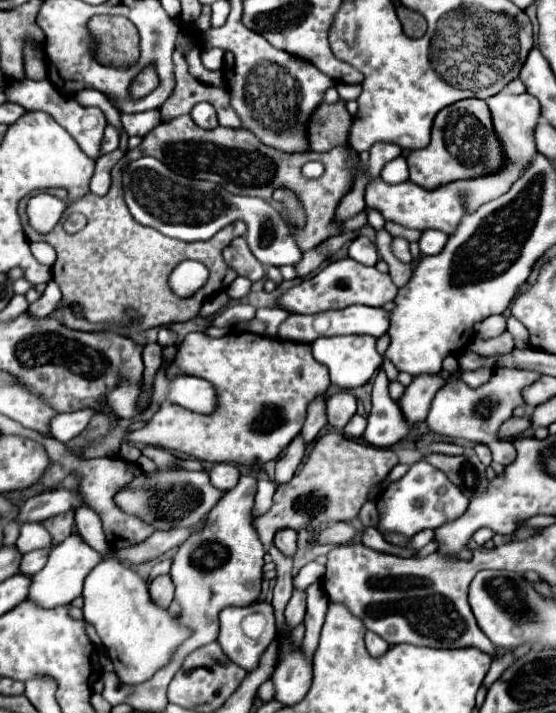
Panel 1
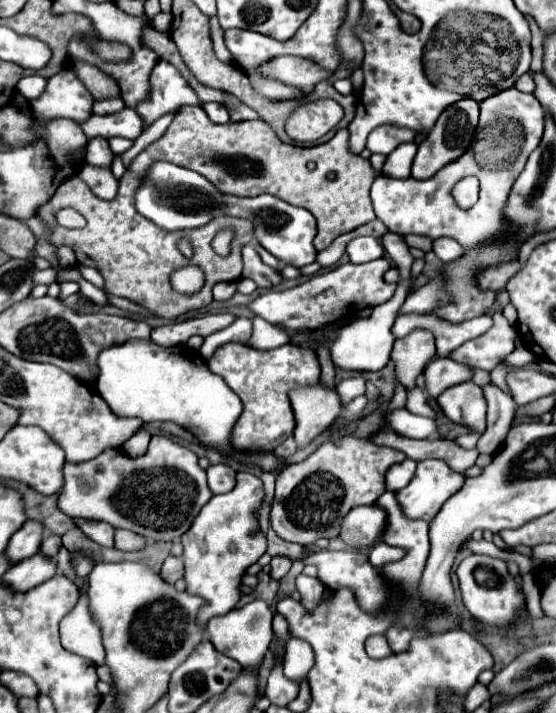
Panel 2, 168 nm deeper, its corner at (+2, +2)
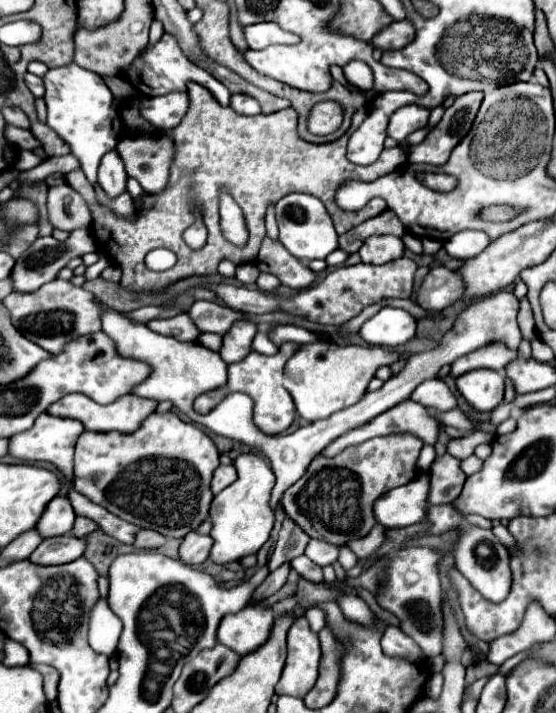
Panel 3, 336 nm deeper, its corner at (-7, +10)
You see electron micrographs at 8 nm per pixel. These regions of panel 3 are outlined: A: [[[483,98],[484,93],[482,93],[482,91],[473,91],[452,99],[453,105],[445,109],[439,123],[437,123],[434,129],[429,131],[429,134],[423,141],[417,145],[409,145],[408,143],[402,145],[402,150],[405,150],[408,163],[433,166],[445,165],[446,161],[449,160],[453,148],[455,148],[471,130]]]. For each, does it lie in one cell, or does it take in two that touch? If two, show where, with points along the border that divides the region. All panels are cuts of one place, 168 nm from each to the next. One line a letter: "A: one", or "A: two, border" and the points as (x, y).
A: one

